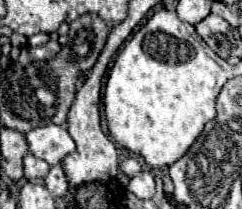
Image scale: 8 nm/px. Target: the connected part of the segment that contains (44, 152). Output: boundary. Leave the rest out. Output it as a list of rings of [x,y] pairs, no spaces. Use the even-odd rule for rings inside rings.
[[[43,125],[27,133],[31,155],[45,159],[49,165],[61,163],[61,159],[75,151],[75,143],[69,131],[61,125]]]

